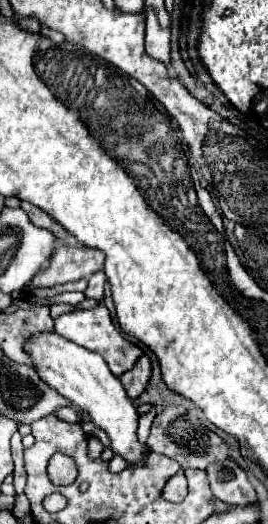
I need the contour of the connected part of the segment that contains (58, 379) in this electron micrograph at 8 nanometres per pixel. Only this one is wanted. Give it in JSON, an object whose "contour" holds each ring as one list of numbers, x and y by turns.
{"contour":[[55,332,35,334,23,344,23,350,29,354,43,382,47,382,61,396,65,396,67,400,77,404,81,410,85,410,91,416,91,422,109,434,111,450,115,454,125,456,129,464,143,464,149,450,147,446,141,446,137,442,137,420,139,420,137,408,125,396,125,388,121,388,121,380,109,372,105,360,101,360,97,352,89,352,87,348]]}

